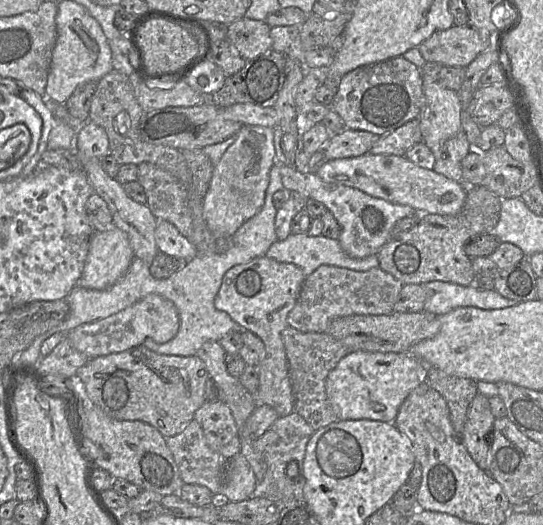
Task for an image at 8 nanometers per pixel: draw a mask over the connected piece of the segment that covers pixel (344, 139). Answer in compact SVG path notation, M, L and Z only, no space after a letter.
M346 129L342 133L332 135L329 141L320 149L326 159L358 157L370 152L380 136L366 132Z

